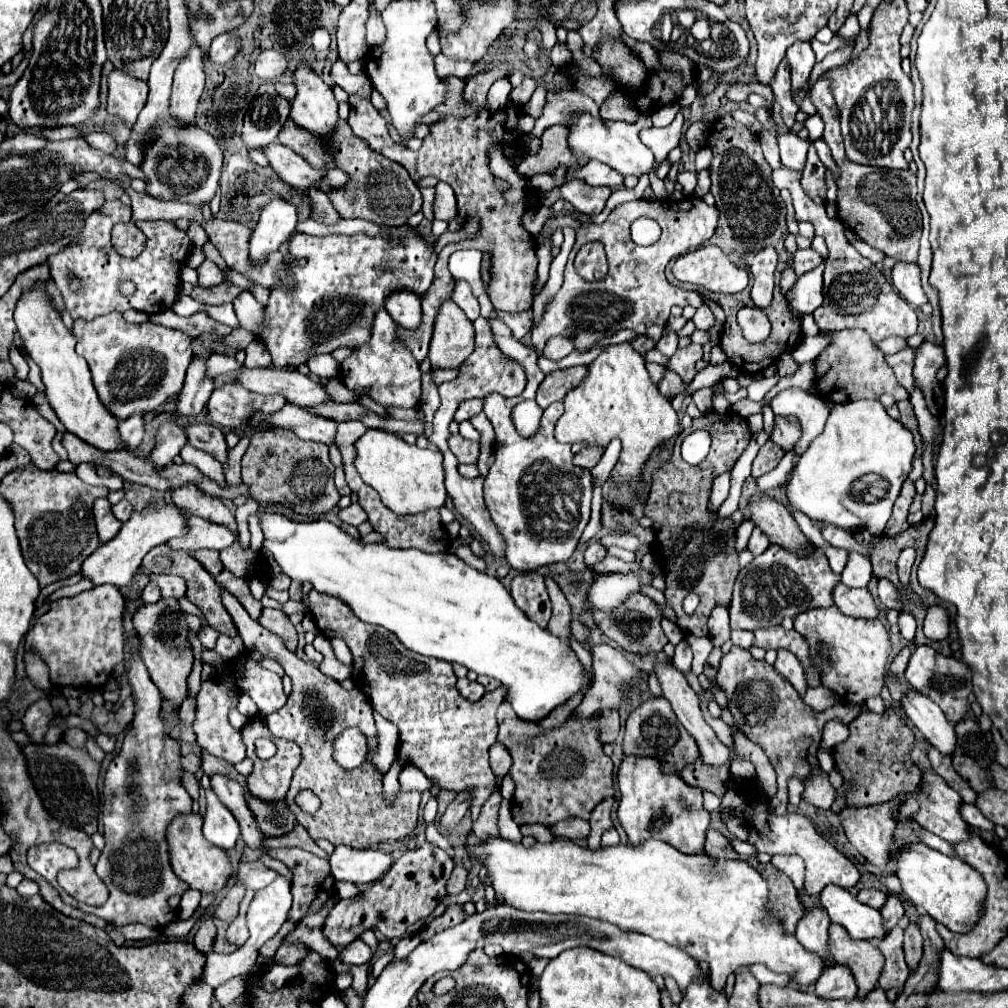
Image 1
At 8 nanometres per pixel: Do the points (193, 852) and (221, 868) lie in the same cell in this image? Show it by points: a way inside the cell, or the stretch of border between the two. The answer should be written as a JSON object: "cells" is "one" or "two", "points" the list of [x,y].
{"cells":"one","points":[[204,863]]}

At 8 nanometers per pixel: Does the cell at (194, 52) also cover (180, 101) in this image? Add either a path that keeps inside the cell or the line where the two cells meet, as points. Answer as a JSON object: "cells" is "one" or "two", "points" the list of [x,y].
{"cells":"one","points":[[189,77]]}

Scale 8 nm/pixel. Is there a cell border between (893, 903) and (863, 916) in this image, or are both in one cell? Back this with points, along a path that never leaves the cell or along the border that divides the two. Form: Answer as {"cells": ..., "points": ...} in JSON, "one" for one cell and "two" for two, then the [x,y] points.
{"cells":"two","points":[[880,910],[881,917],[883,918],[886,930],[888,932]]}

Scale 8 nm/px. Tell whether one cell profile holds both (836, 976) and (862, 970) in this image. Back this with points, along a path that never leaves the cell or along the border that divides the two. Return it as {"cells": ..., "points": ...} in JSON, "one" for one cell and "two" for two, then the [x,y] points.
{"cells":"two","points":[[835,964],[851,968],[852,976],[855,978],[858,987],[858,996]]}

